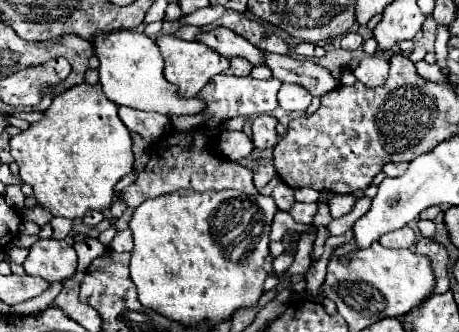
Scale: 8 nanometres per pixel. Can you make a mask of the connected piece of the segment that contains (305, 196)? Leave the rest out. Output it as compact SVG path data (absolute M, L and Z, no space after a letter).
M298 188L294 194L296 202L318 202L318 196L320 196L320 192L316 192L312 188Z

